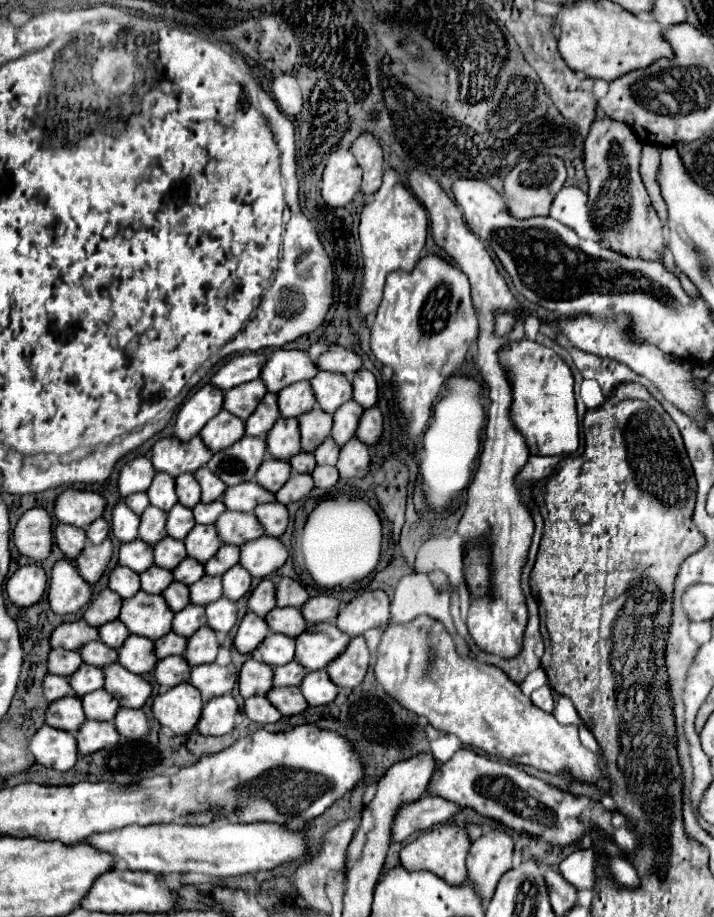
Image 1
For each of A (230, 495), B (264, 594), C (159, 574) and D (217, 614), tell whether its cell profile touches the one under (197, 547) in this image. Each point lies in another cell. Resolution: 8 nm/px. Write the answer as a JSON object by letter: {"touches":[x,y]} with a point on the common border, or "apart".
{"A":"apart","B":"apart","C":"apart","D":"apart"}

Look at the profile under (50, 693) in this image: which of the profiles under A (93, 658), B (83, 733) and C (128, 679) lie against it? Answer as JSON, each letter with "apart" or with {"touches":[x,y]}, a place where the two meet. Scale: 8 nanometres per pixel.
{"A":"apart","B":"apart","C":"apart"}

